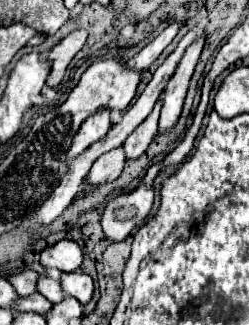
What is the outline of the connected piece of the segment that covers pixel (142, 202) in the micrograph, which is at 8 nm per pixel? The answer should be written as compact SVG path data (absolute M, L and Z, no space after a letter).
M164 164L150 166L142 184L134 192L130 192L128 196L118 196L106 204L106 210L102 216L102 228L110 240L120 242L134 228L146 222L154 204L154 178L164 168L166 168Z

